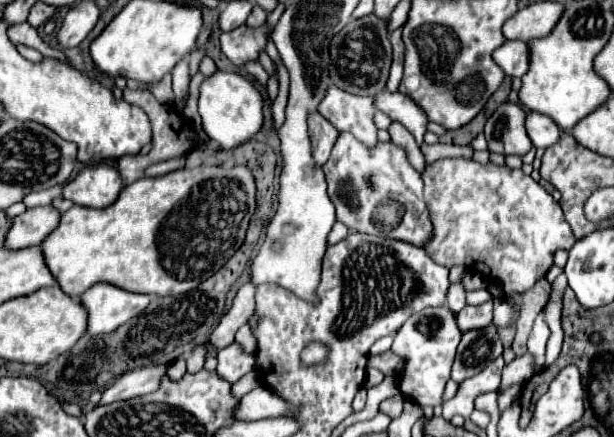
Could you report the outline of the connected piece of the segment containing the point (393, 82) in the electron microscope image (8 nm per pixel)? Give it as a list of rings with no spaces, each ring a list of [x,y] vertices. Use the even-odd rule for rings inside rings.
[[[401,29],[391,33],[391,47],[393,47],[393,65],[391,65],[391,75],[387,81],[389,93],[399,91],[399,83],[403,77],[403,41],[401,41]]]

